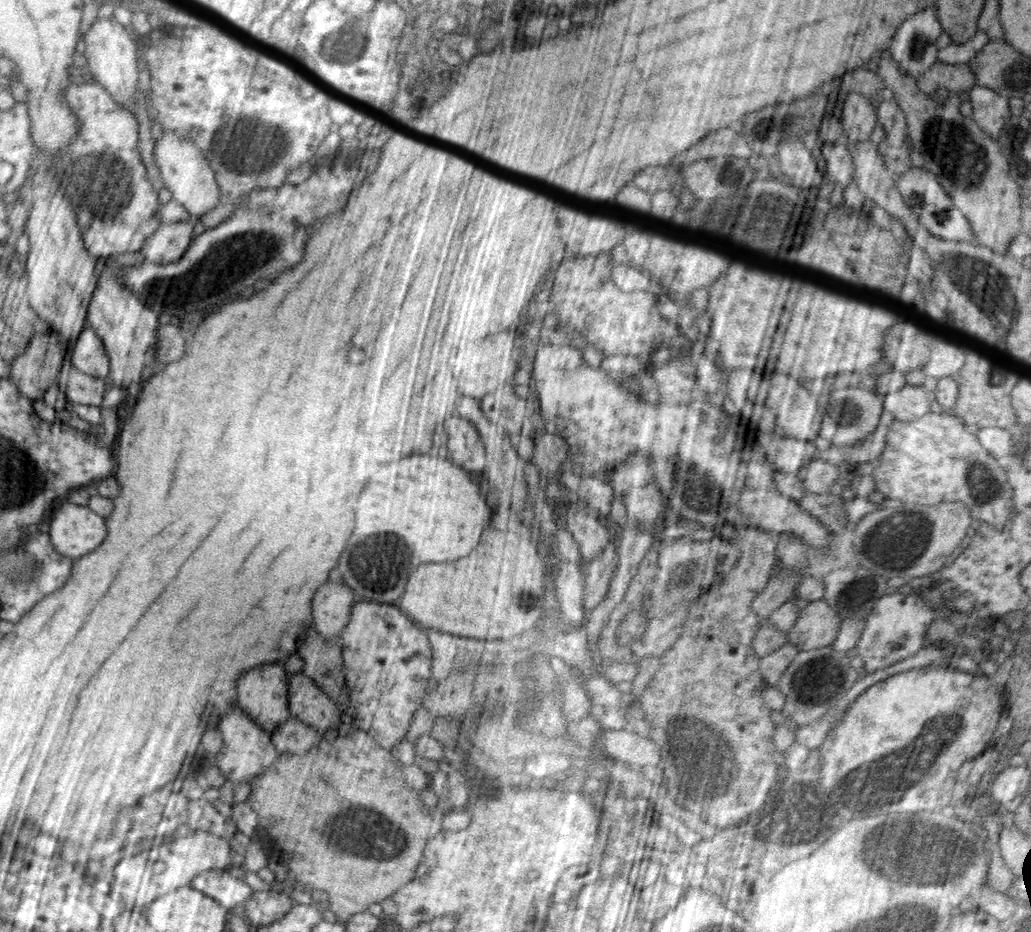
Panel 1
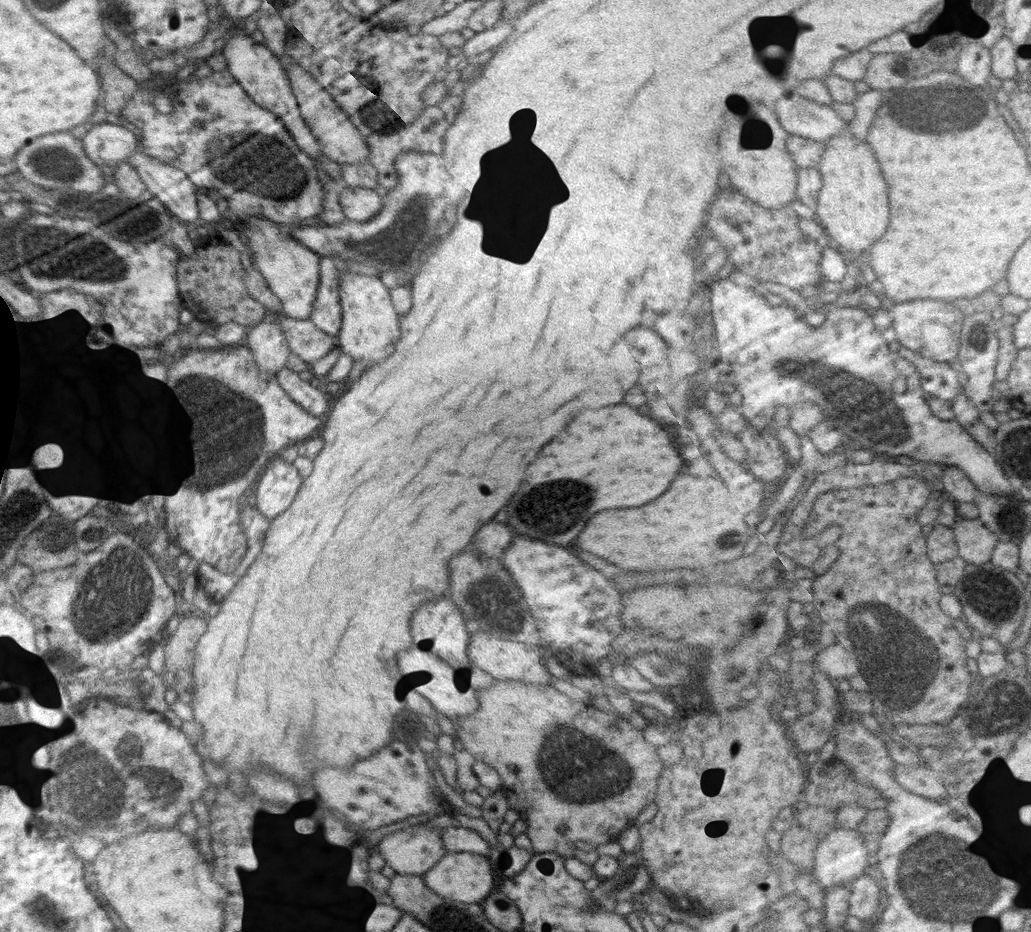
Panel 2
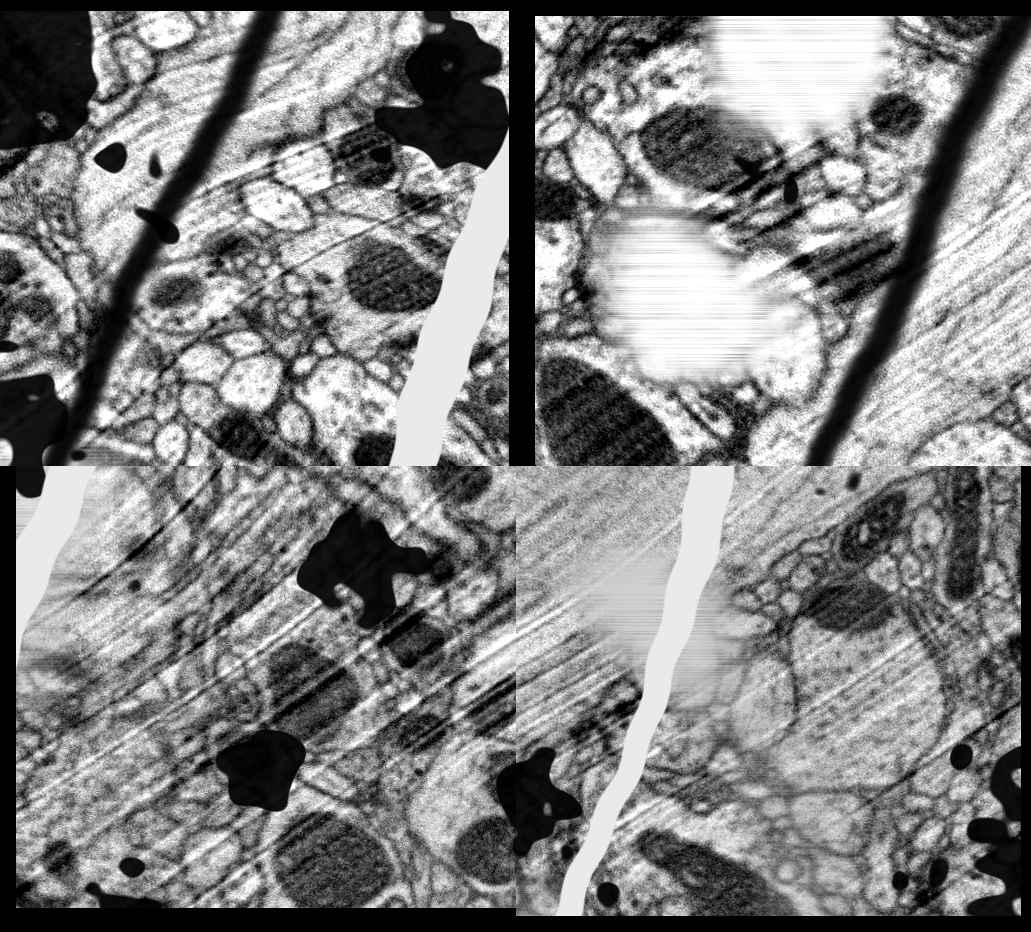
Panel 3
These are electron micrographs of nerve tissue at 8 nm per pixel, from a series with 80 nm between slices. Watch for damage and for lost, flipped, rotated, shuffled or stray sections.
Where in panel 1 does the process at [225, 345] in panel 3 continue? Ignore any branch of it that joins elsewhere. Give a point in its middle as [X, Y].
[218, 886]

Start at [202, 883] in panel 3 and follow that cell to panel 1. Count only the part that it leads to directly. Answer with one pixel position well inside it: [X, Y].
[621, 918]

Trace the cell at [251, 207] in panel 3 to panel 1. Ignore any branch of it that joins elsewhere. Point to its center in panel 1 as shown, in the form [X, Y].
[246, 752]

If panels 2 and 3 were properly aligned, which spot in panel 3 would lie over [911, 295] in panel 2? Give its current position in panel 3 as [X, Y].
[811, 786]

